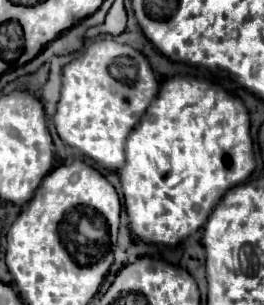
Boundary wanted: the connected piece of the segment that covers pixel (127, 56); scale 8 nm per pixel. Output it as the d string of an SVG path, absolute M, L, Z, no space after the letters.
M114 40L94 42L64 66L62 96L54 116L58 136L100 166L118 170L126 162L126 138L158 94L158 86L158 76L142 52Z

